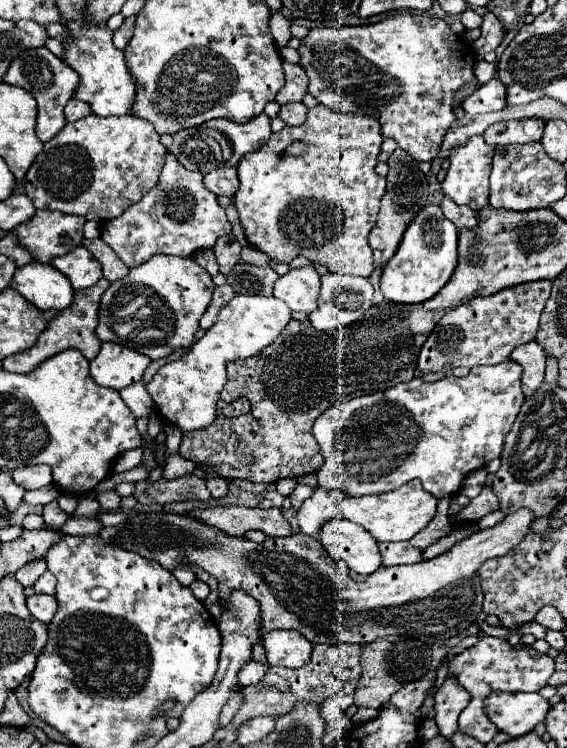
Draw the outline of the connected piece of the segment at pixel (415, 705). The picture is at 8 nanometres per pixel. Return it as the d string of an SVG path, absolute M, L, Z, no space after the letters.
M434 672L426 674L426 678L422 678L418 682L410 682L408 686L404 686L396 694L392 694L390 704L404 712L416 712L422 706L426 692L432 688L432 680L434 680Z

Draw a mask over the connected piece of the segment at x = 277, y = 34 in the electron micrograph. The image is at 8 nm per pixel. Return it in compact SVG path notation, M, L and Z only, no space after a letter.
M270 10L270 32L276 40L278 46L286 46L286 42L290 40L290 22L284 14L280 14L278 10Z

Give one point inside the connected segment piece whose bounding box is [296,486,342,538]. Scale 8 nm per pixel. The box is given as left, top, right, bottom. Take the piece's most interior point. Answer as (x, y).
(323, 505)

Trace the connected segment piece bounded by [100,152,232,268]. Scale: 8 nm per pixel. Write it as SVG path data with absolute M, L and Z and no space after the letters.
M166 152L158 184L138 204L132 204L122 216L104 222L100 238L112 246L112 250L128 268L134 268L144 264L152 254L188 258L198 250L212 248L220 236L230 232L232 224L228 222L226 212L218 204L216 196L204 188L202 174L186 170L178 158L174 158L174 154Z

